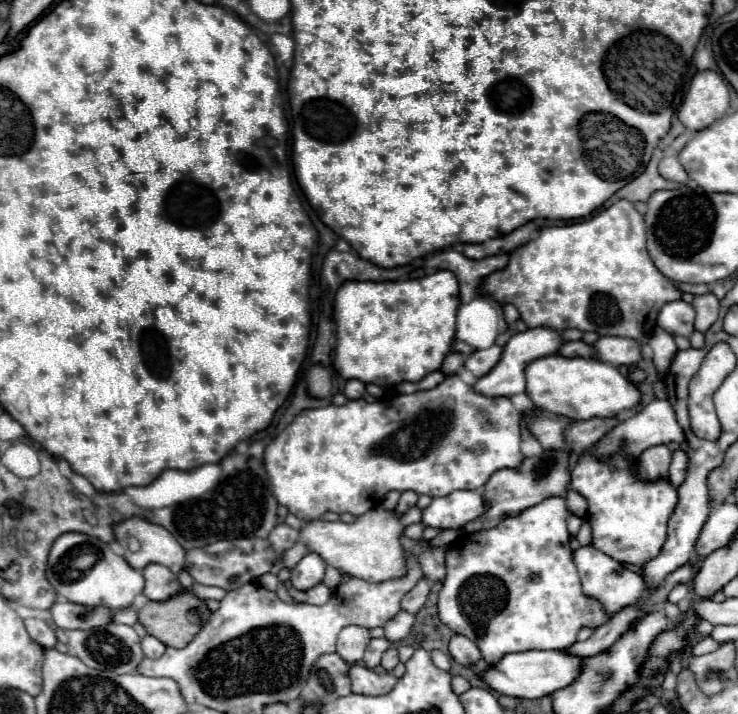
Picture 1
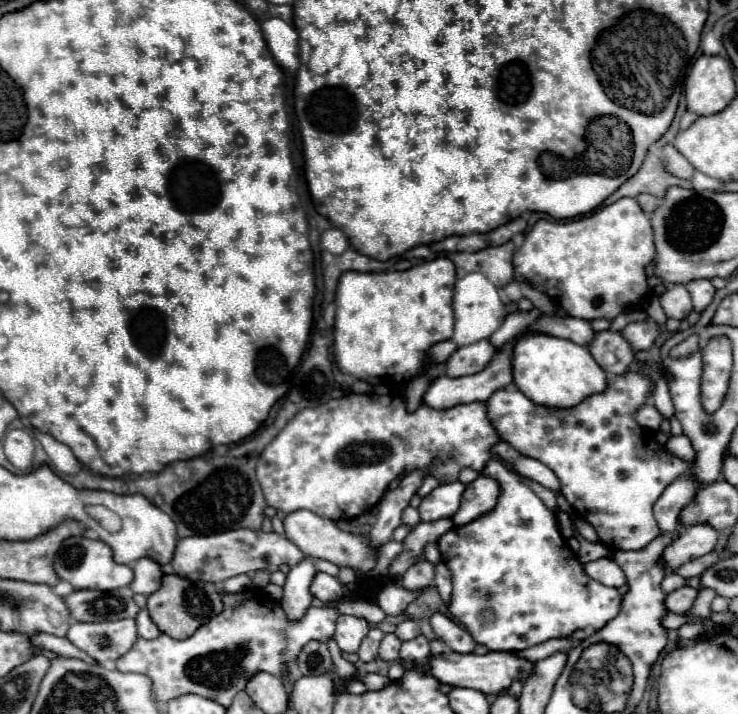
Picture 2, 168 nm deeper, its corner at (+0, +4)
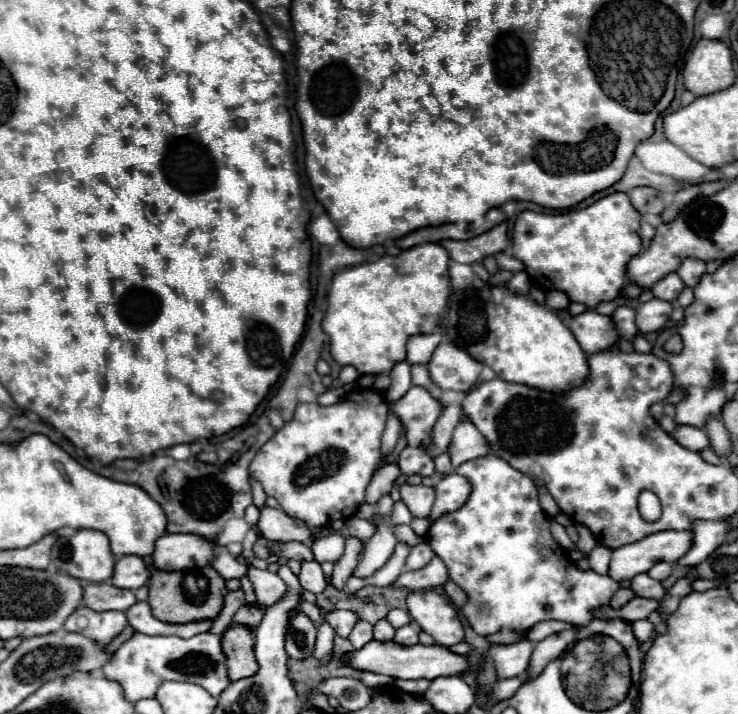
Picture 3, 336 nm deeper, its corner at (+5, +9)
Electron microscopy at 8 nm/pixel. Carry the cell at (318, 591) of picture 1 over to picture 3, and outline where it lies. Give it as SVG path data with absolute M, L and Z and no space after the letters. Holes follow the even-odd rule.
M307 561L307 563L301 563L301 573L299 573L299 583L305 591L311 591L311 593L321 593L325 587L327 587L327 579L321 571L321 565L317 561Z

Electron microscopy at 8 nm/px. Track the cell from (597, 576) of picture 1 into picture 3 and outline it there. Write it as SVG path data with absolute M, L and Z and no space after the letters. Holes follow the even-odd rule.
M595 545L591 549L591 553L587 555L587 561L591 565L591 569L599 575L607 575L609 569L609 561L611 561L611 549L603 547L603 545Z

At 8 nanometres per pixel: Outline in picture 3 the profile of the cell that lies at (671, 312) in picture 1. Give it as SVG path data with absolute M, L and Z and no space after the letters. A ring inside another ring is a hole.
M667 273L663 279L659 279L651 287L651 291L653 291L655 297L659 297L663 301L675 301L679 297L679 293L683 291L683 287L685 285L683 285L683 281L679 279L677 273Z

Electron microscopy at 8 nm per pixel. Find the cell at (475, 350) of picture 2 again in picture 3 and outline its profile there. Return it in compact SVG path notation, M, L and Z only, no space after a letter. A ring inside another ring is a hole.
M441 343L427 363L429 377L435 385L443 391L453 389L459 393L465 393L475 385L481 367L483 365L479 361L453 343Z

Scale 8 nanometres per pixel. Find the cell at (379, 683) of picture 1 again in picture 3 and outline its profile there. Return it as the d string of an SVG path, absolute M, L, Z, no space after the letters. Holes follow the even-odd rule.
M301 595L301 599L299 599L299 605L301 605L301 611L313 621L313 623L321 623L321 613L319 613L319 609L311 603L311 601L307 601L305 599L305 595Z

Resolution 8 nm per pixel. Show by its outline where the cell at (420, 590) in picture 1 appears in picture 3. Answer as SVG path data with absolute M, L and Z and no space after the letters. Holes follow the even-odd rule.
M423 541L423 543L419 543L419 545L415 545L415 547L411 549L411 553L409 553L409 557L407 557L407 563L405 563L405 569L417 571L417 569L425 567L433 557L435 557L435 553L433 553L431 545L429 545L427 541Z

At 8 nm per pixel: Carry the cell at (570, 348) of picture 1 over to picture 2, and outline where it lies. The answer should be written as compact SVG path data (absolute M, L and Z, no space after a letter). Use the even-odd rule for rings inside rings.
M610 330L598 332L588 342L588 350L590 350L592 358L600 364L600 368L610 378L624 374L630 368L630 364L634 362L634 358L636 358L634 350L620 336L620 332L610 332Z

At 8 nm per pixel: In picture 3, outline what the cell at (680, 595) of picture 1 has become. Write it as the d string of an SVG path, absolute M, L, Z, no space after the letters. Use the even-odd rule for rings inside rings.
M665 561L655 563L655 565L647 571L647 575L653 577L653 579L657 579L657 581L663 581L663 579L667 579L667 577L671 575L671 565L665 563Z

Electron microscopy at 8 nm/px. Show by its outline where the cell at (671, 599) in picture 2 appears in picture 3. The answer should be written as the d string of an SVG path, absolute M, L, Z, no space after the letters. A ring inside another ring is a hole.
M641 573L641 575L635 575L633 579L631 579L631 591L635 593L635 595L639 595L639 597L647 597L647 599L663 599L663 595L665 595L665 589L663 589L663 585L659 583L659 581L655 581L655 579L651 579L647 573Z

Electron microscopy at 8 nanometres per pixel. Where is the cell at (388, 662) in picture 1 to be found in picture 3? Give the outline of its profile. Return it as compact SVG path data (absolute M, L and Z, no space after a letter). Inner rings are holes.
M381 619L381 621L375 623L375 635L373 637L377 641L391 641L393 635L395 635L395 629L389 625L387 619Z

